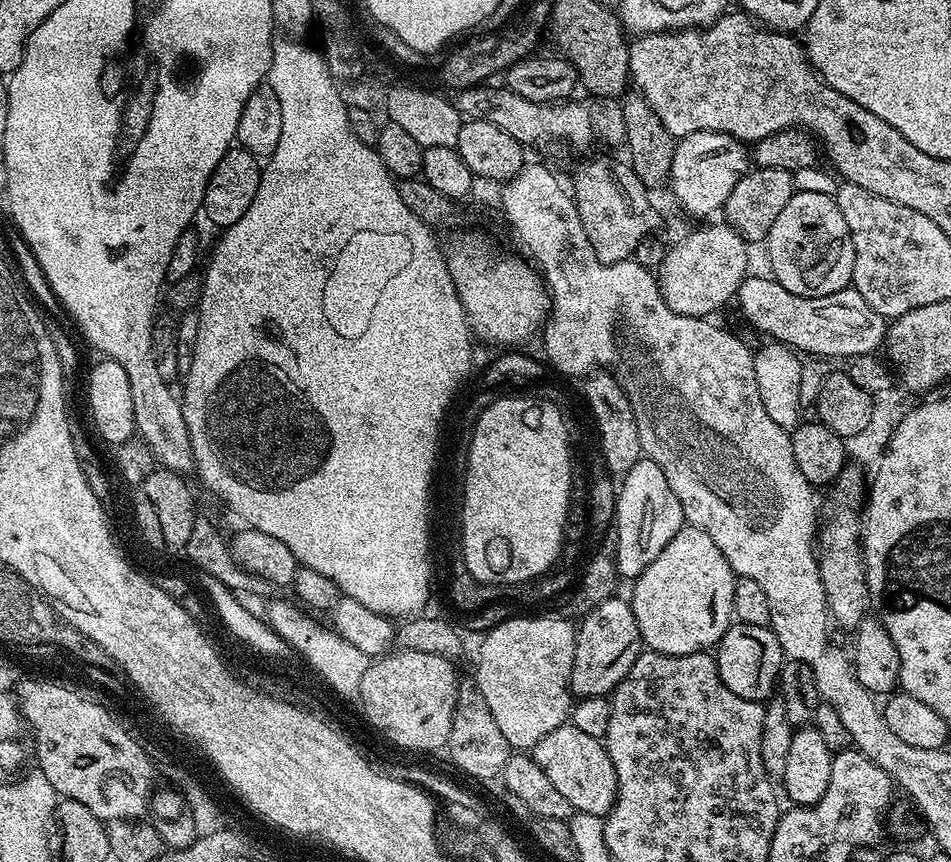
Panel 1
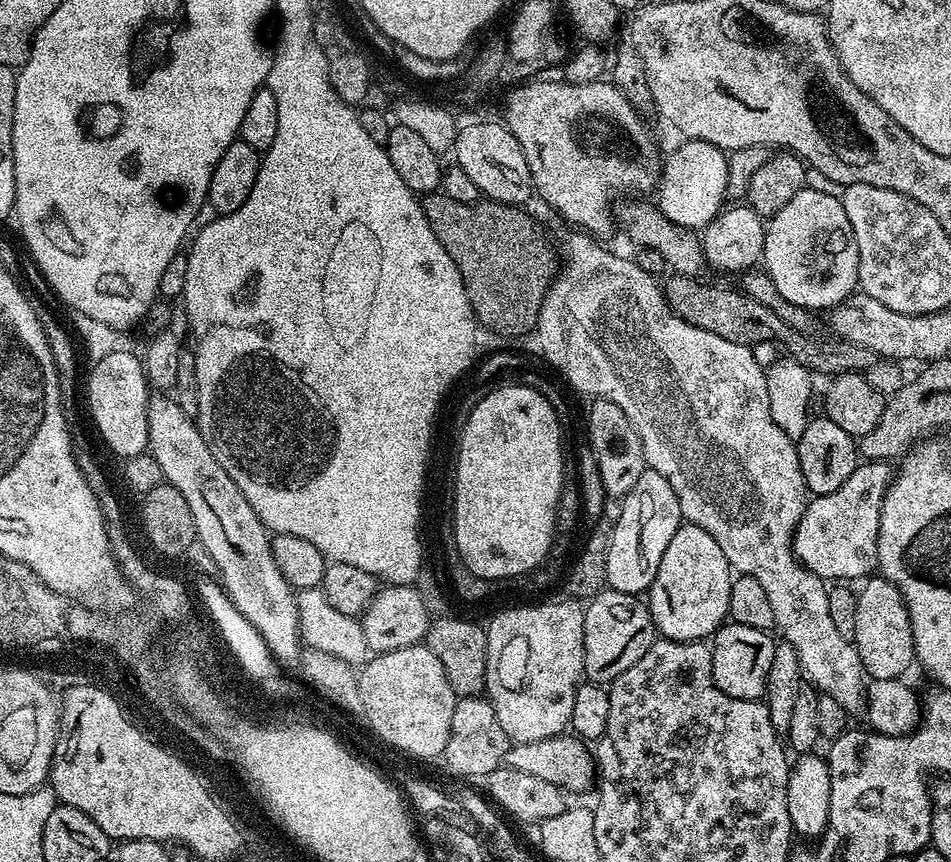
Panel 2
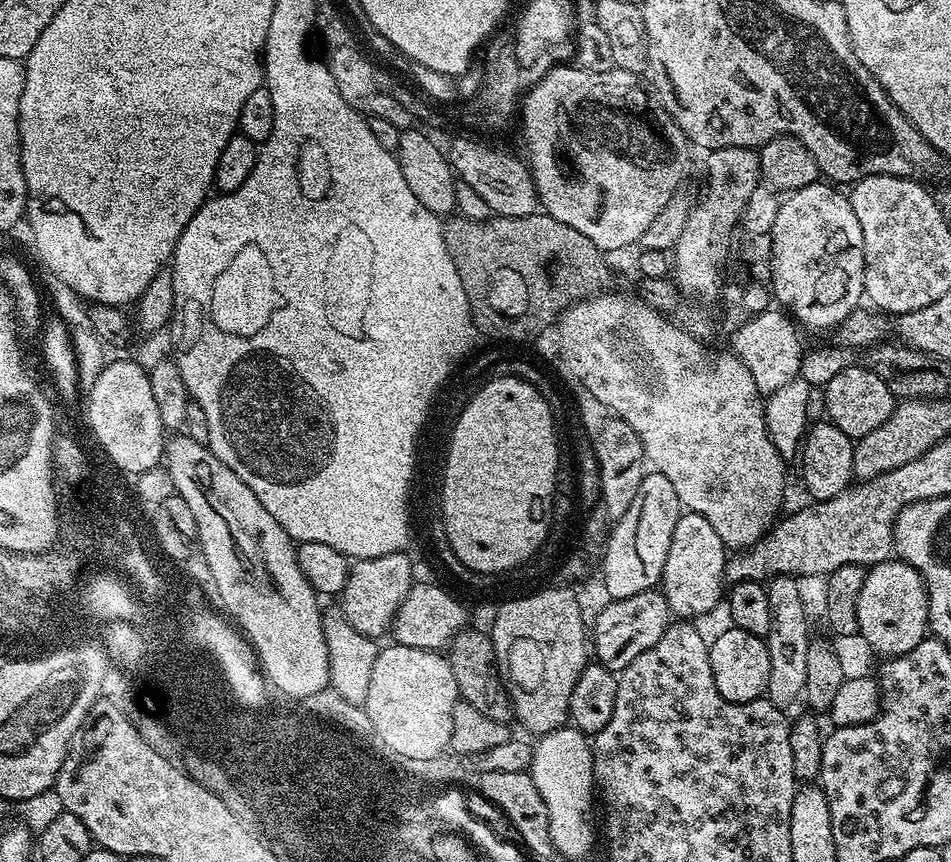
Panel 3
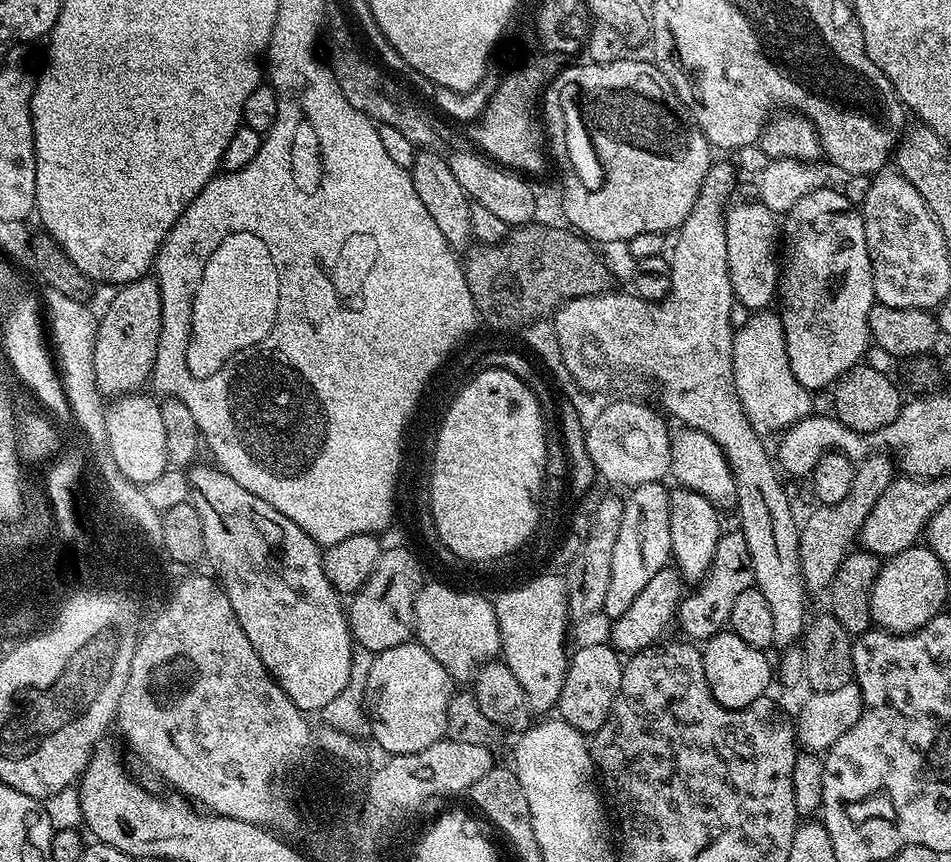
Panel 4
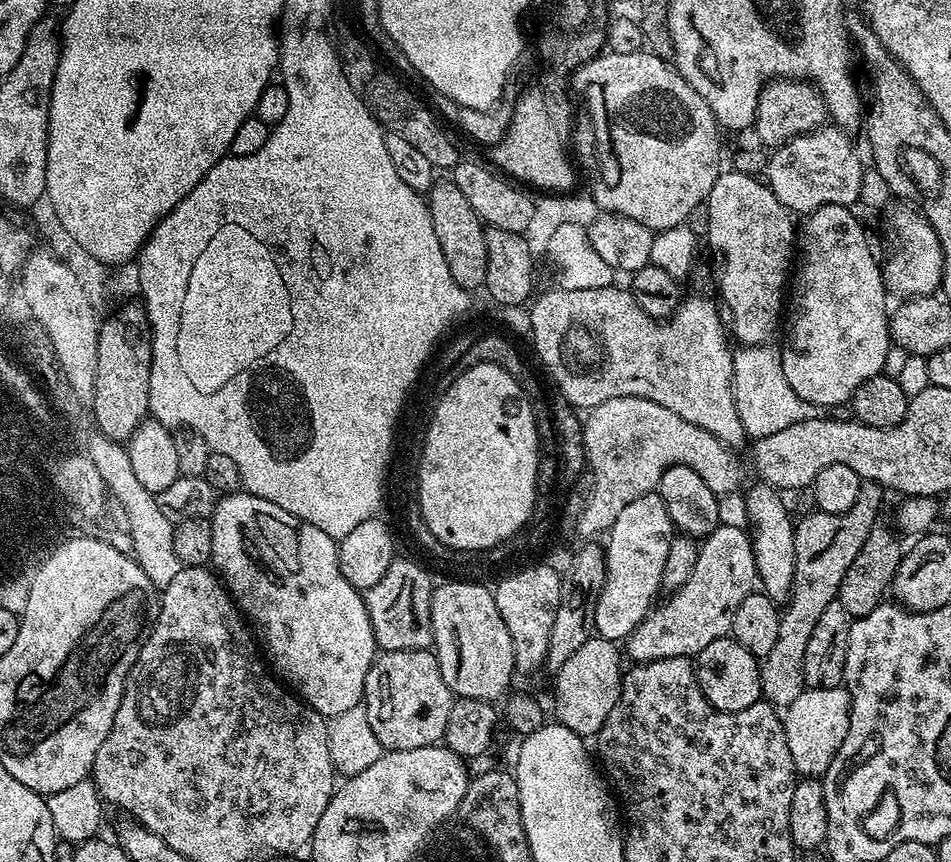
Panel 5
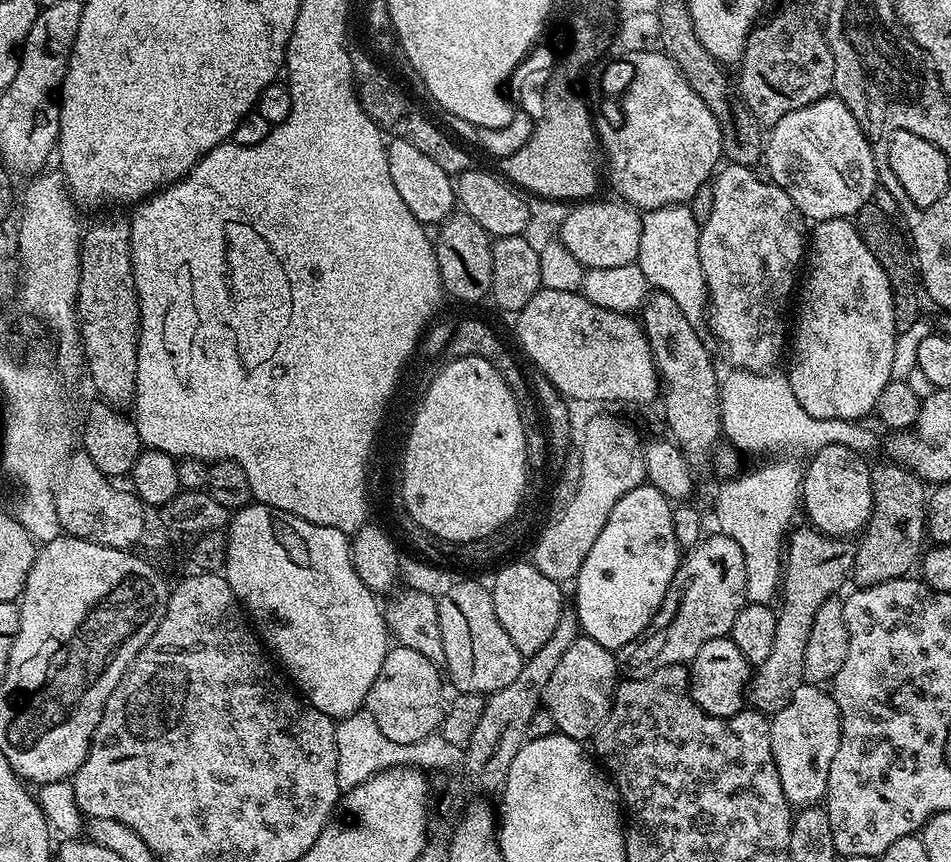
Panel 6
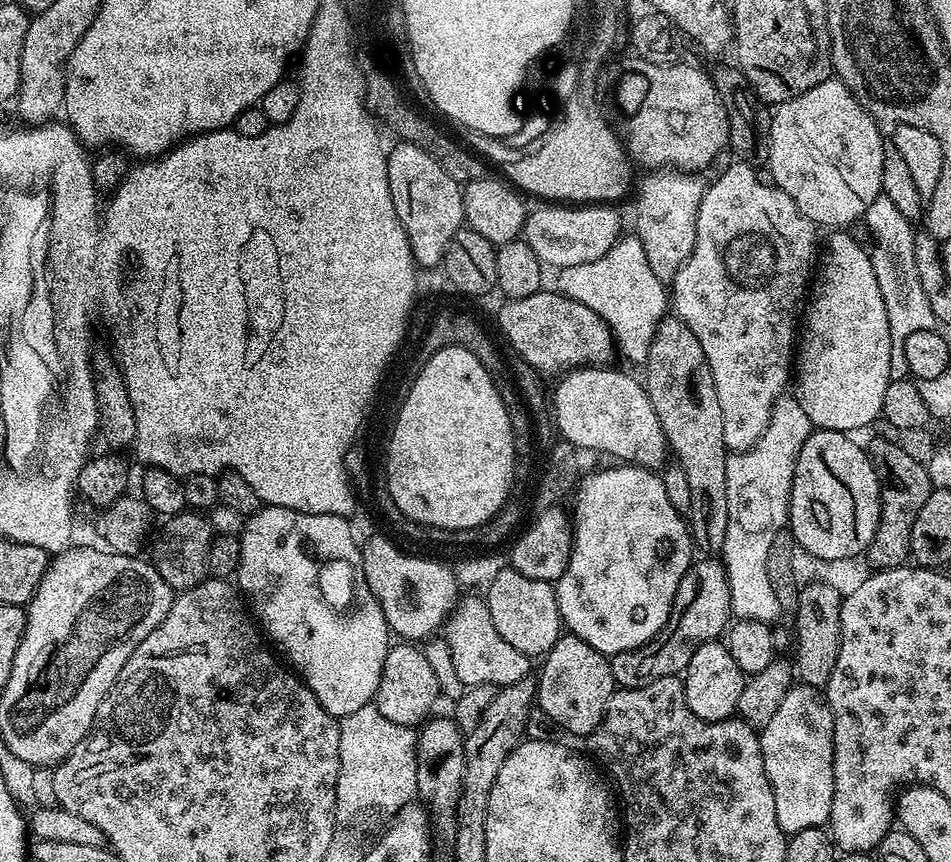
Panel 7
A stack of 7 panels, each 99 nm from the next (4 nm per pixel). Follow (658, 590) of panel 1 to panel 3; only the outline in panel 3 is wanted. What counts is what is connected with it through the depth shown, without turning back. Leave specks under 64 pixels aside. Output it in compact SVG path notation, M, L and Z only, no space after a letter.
M685 511L674 526L674 538L670 538L670 554L666 554L666 566L662 577L662 591L668 611L676 618L704 616L716 603L721 603L726 592L724 566L726 549L722 538L702 514Z

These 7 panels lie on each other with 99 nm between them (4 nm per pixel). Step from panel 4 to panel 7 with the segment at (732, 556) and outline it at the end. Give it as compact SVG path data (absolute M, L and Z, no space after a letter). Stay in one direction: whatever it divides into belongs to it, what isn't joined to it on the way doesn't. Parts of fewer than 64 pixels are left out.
M697 559L678 584L678 594L664 629L648 644L611 657L612 673L619 687L650 686L658 678L680 676L698 646L725 635L733 619L727 570L719 559L702 559L706 560Z

